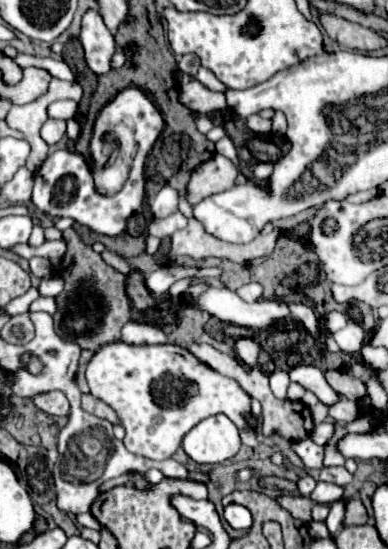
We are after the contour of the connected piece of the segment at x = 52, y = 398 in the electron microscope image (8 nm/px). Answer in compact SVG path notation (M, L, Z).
M48 392L48 394L40 394L40 396L34 396L32 398L34 404L44 410L46 414L52 414L52 416L66 416L68 414L68 400L62 392Z

